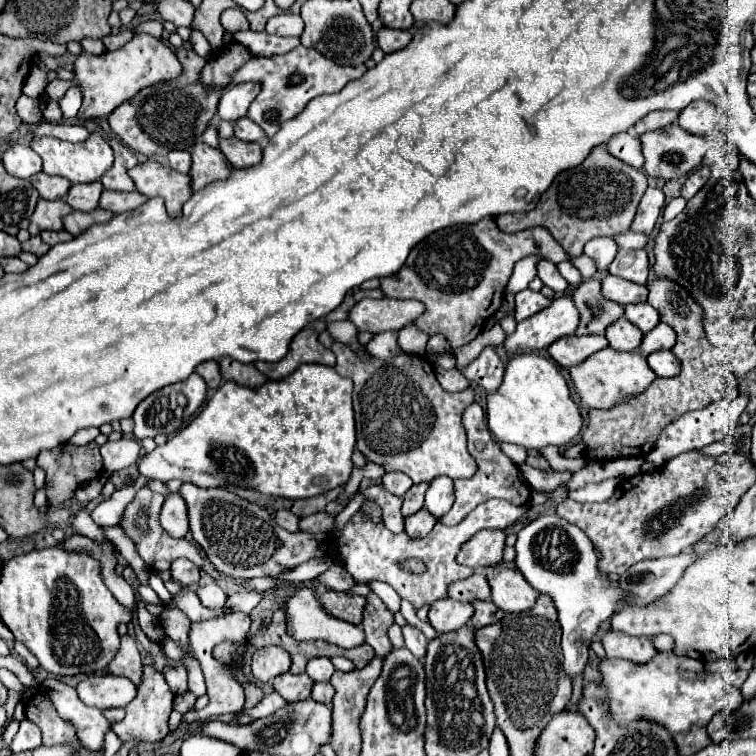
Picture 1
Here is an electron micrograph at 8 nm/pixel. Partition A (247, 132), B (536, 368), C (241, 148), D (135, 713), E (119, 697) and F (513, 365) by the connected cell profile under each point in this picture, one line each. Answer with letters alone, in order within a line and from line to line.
A
B F
C
D
E

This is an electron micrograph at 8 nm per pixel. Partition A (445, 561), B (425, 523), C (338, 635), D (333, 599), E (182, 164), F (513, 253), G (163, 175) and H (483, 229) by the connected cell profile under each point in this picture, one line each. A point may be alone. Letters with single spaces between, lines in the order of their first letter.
A
B
C
D
E
F H
G

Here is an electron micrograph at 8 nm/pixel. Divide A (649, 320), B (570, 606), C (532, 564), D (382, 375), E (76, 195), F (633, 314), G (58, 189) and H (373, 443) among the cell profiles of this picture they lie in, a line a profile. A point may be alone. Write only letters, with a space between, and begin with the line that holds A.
A F
B C
D H
E
G

